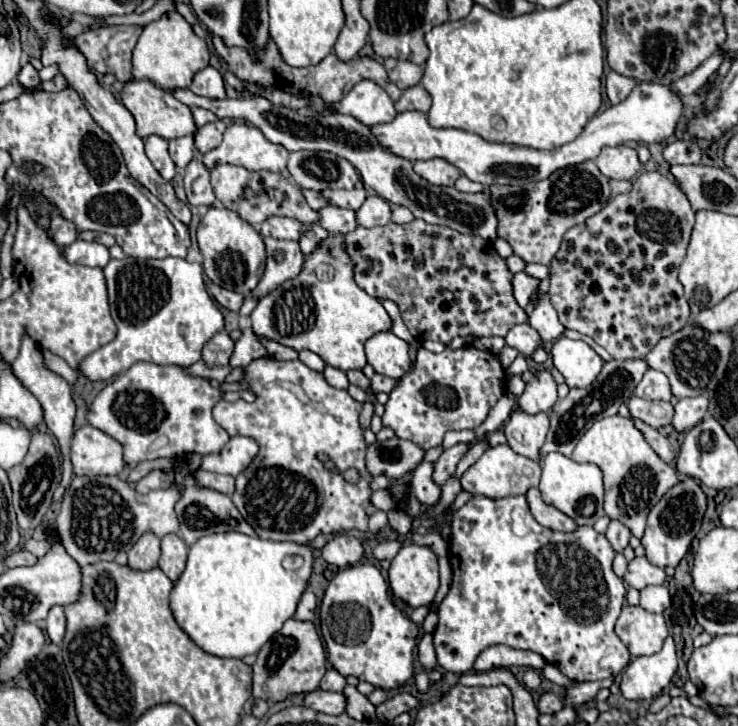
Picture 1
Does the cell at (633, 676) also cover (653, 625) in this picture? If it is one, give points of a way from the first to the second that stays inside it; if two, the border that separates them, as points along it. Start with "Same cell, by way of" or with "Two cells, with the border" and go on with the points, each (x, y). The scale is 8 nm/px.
Two cells, with the border (632, 658), (638, 659), (640, 656), (656, 654), (656, 652), (662, 649), (669, 635)

